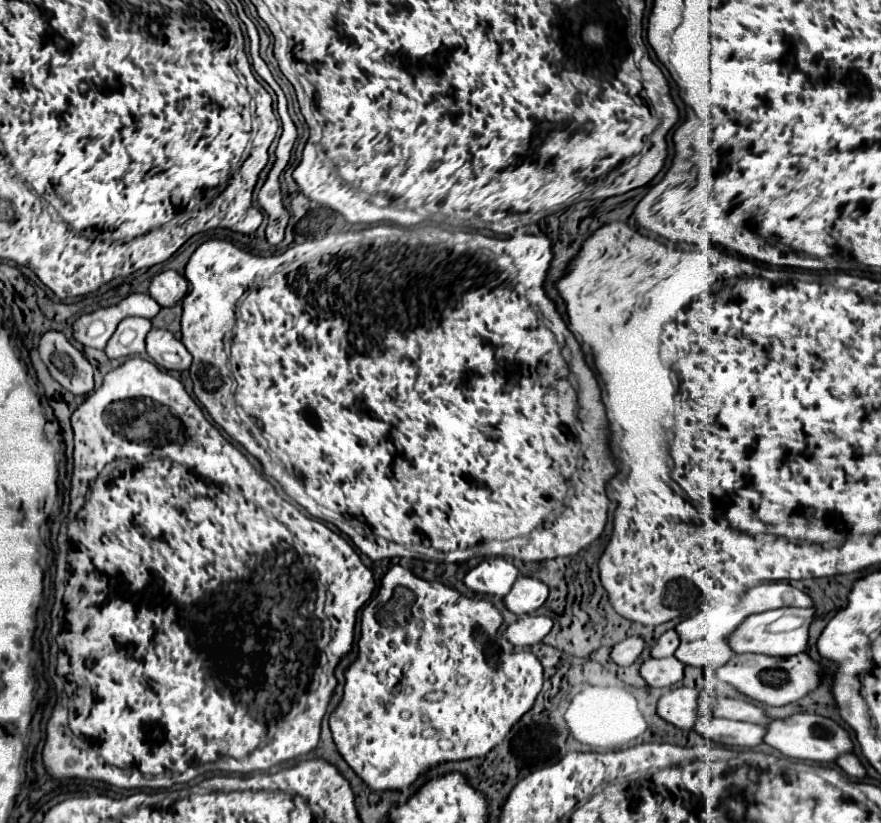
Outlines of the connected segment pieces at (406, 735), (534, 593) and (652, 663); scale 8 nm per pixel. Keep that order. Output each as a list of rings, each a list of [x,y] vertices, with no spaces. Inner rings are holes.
[[[394,564],[388,568],[388,572],[382,578],[380,590],[362,610],[362,636],[358,642],[358,656],[344,672],[344,678],[346,678],[344,696],[340,704],[336,706],[336,710],[330,714],[330,730],[332,730],[332,738],[336,742],[338,752],[372,790],[404,790],[412,786],[418,778],[422,778],[428,770],[438,768],[444,762],[486,756],[490,750],[494,750],[496,746],[504,742],[504,738],[510,734],[514,724],[518,724],[520,718],[534,706],[536,696],[540,694],[542,684],[544,684],[542,664],[530,651],[513,652],[507,657],[502,656],[502,650],[496,644],[496,634],[502,624],[504,624],[504,616],[500,614],[498,608],[494,608],[494,604],[488,598],[480,598],[480,600],[466,598],[456,588],[446,586],[442,582],[426,582],[400,564]]]
[[[518,578],[510,590],[510,594],[504,598],[504,604],[514,614],[528,614],[538,610],[546,598],[548,598],[548,586],[538,578]]]
[[[650,658],[642,664],[640,674],[650,686],[672,686],[684,678],[684,664],[674,658]]]

